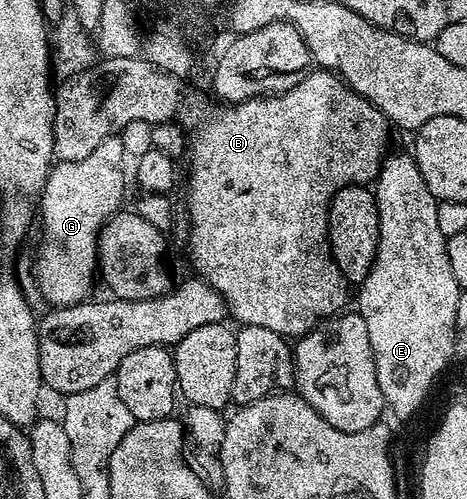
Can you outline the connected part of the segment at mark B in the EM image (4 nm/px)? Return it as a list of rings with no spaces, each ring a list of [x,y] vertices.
[[[312,68],[307,71],[299,80],[293,84],[289,90],[281,89],[275,94],[267,96],[257,96],[248,98],[245,102],[237,102],[235,104],[215,104],[216,106],[208,107],[204,102],[196,102],[188,110],[188,115],[182,118],[183,125],[190,131],[190,153],[187,155],[186,163],[188,162],[188,222],[192,227],[188,230],[188,254],[192,257],[192,266],[198,277],[206,284],[210,284],[210,288],[214,288],[222,296],[222,300],[228,306],[229,315],[234,319],[237,318],[237,323],[240,326],[257,326],[258,328],[270,328],[270,332],[278,332],[284,335],[285,339],[295,340],[301,334],[308,333],[313,330],[319,322],[323,322],[325,318],[331,318],[343,311],[344,306],[348,302],[348,290],[350,284],[342,276],[342,272],[338,268],[338,264],[334,264],[334,256],[330,248],[330,240],[328,239],[328,209],[332,203],[332,197],[336,195],[342,188],[347,186],[368,186],[375,183],[377,176],[380,174],[380,165],[384,163],[386,155],[389,153],[388,147],[388,130],[390,131],[390,123],[388,117],[374,104],[370,104],[370,100],[366,100],[362,96],[358,96],[351,88],[349,88],[340,77],[332,73],[331,70],[321,70]]]

